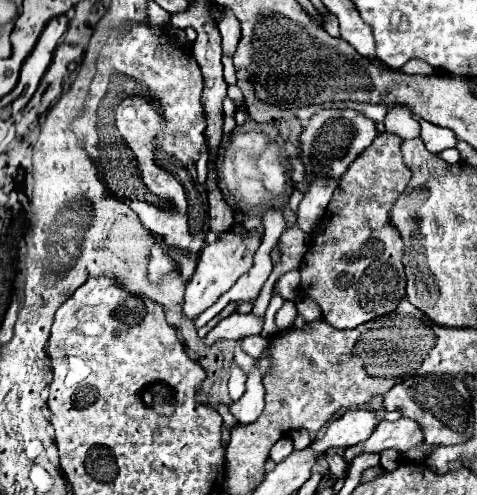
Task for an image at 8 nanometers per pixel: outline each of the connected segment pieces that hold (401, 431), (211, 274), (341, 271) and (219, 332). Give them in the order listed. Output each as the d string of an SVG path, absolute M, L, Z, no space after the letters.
M400 418L396 422L382 420L366 442L360 442L360 444L344 450L344 454L342 454L342 458L346 462L344 476L348 476L350 462L364 452L382 452L386 448L392 448L404 456L410 448L418 446L422 440L424 440L422 428L414 420L410 420L410 418Z
M226 232L222 234L218 240L214 240L212 244L208 244L200 258L198 258L198 266L196 272L192 274L192 278L186 284L186 292L184 292L184 316L194 320L198 318L206 308L210 308L226 290L230 290L234 286L234 282L246 274L252 268L252 258L256 248L260 246L260 236L256 232L250 232L248 238L242 238L240 234L234 232Z
M384 132L378 134L376 140L356 158L356 164L348 168L338 188L334 190L324 220L312 232L312 244L304 256L304 264L300 264L300 292L318 302L324 320L334 328L356 328L364 322L386 316L394 312L398 308L398 302L406 296L406 276L402 266L404 242L400 238L400 232L390 222L392 202L404 192L410 182L410 170L402 162L400 146L402 140L398 136Z
M234 312L228 318L224 318L216 328L212 328L204 336L204 342L212 344L218 340L238 340L238 338L244 338L250 334L260 334L262 326L264 326L264 320L260 320L258 316Z

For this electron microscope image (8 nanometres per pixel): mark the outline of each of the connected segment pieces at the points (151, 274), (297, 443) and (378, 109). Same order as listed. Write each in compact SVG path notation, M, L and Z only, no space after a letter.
M156 238L156 244L150 250L150 262L148 262L148 280L152 284L160 284L162 276L180 270L178 258L198 258L198 254L192 254L188 250L180 250L176 246L164 244L164 240Z
M300 430L300 432L292 432L292 442L294 442L294 448L296 450L304 450L310 442L312 442L312 436L308 436L306 430Z
M344 102L344 108L352 108L364 116L368 116L372 122L378 122L386 116L384 104L356 104L356 102Z

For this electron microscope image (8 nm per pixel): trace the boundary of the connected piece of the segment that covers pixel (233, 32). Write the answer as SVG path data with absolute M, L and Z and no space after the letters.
M222 12L218 30L222 34L222 52L232 56L236 52L236 46L240 40L240 22L230 12Z

